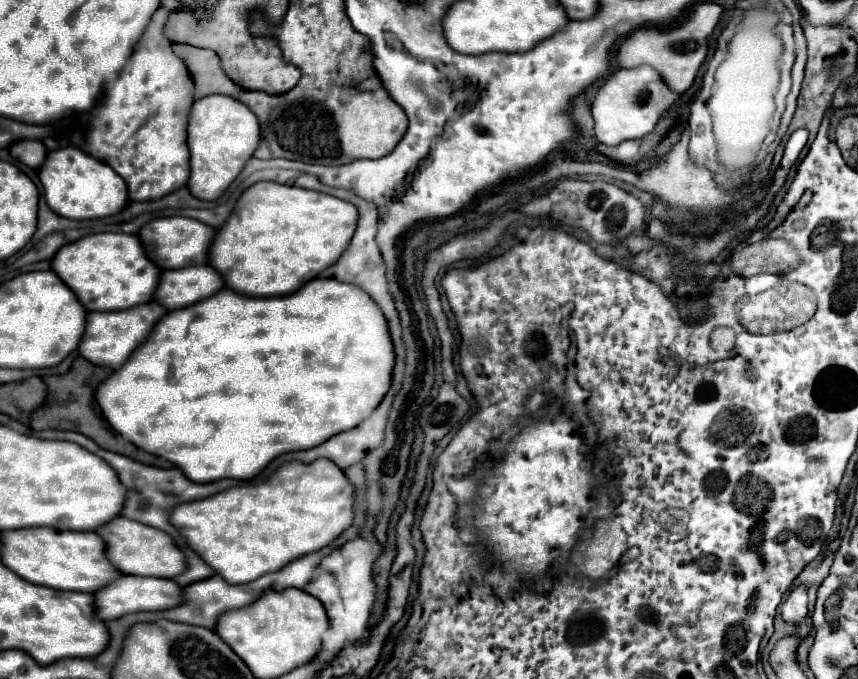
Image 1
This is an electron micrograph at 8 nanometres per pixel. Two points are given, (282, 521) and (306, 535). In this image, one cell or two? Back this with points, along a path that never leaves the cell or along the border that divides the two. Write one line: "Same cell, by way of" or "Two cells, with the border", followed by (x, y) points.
Same cell, by way of (298, 520)

